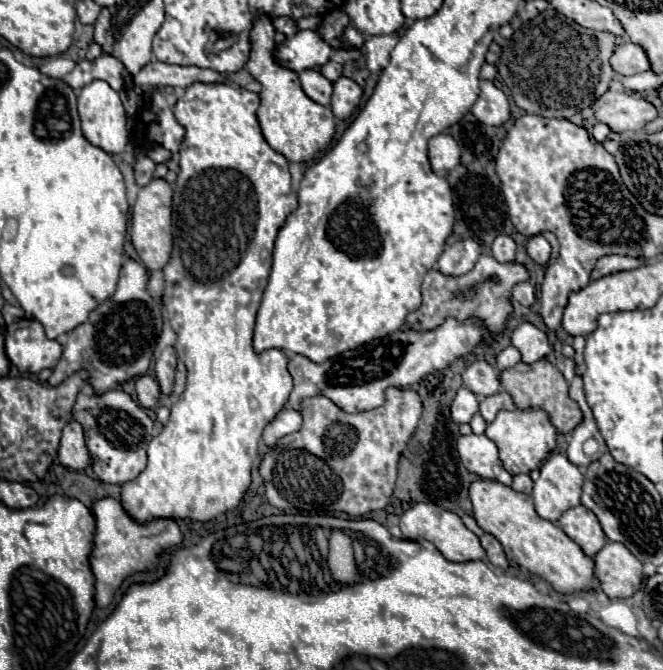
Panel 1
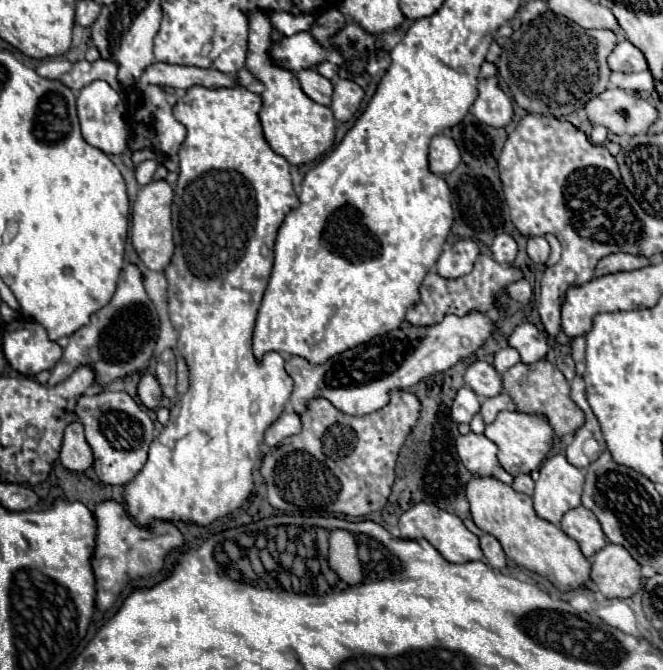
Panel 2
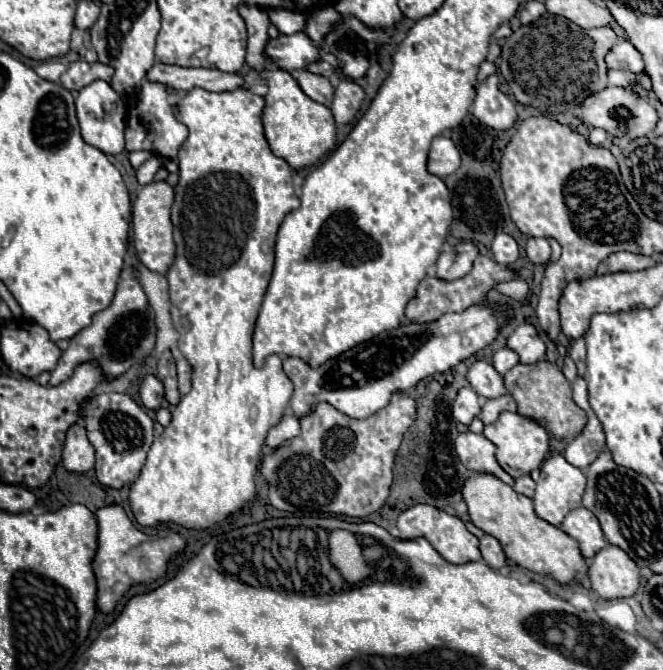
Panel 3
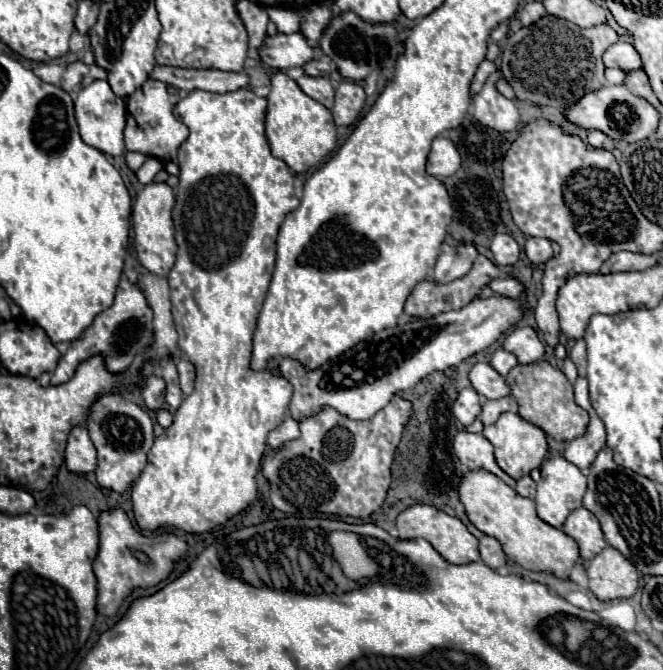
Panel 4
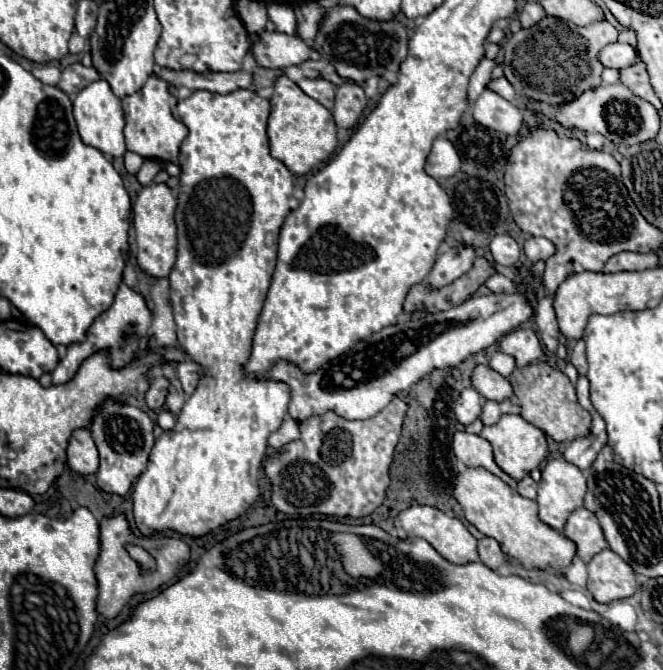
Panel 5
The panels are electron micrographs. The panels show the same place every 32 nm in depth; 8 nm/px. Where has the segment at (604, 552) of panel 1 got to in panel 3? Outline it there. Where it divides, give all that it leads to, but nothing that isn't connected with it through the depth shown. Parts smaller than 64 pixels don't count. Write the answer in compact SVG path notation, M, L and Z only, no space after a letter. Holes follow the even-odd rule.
M616 546L602 548L588 566L590 588L604 600L628 598L640 586L640 568Z

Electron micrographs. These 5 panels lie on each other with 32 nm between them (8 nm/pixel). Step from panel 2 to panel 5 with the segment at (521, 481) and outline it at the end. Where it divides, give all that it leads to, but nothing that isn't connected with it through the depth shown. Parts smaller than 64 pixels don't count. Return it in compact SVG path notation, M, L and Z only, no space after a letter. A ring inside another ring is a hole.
M526 476L526 478L522 478L520 482L518 482L518 492L524 496L524 498L536 498L536 488L538 488L538 484L530 478L530 476Z

